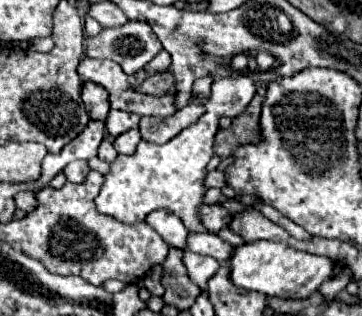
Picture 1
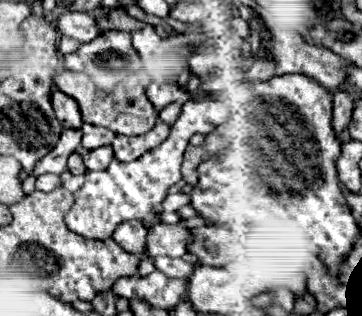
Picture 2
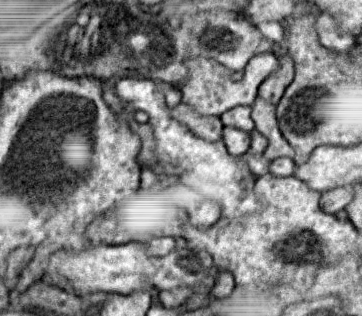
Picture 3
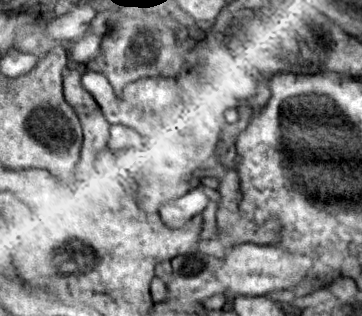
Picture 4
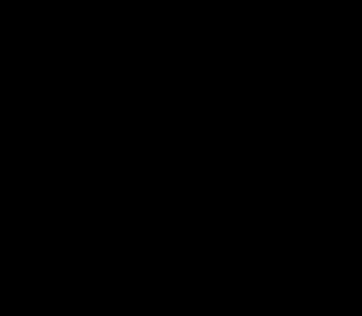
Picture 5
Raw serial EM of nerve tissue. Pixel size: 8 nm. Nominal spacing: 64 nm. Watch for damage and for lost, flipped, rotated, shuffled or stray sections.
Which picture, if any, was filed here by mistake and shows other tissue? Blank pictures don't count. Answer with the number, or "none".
none

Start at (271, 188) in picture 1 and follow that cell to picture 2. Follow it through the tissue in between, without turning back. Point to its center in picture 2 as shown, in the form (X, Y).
(272, 163)

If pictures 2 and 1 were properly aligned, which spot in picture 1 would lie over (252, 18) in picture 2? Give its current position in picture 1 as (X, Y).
(277, 15)

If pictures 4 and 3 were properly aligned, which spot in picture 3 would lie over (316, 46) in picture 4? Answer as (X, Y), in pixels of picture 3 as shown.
(56, 49)

